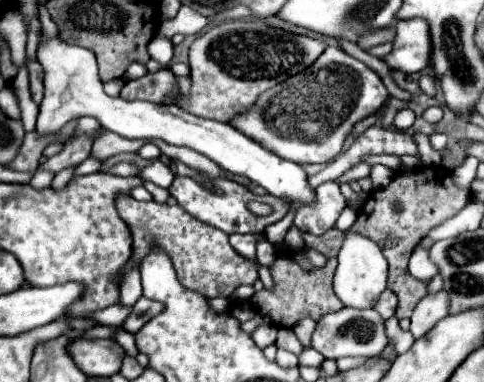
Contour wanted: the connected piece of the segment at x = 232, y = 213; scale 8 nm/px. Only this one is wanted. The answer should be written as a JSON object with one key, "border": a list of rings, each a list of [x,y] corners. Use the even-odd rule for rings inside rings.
{"border":[[[175,177],[173,185],[169,187],[169,193],[171,193],[171,195],[177,199],[177,203],[179,203],[183,209],[187,209],[187,213],[191,213],[195,219],[199,219],[199,221],[203,221],[203,223],[207,223],[207,225],[213,225],[213,227],[225,231],[227,235],[231,235],[231,233],[261,233],[267,225],[271,225],[271,223],[283,219],[291,209],[291,204],[284,202],[280,198],[269,197],[269,195],[251,195],[249,189],[245,189],[243,185],[239,185],[239,183],[231,181],[231,179],[221,179],[221,177],[217,177],[217,179],[213,179],[213,187],[215,187],[215,189],[221,189],[225,195],[213,193],[211,189],[203,187],[201,183],[197,183],[197,181],[191,179],[191,177]],[[251,199],[257,199],[257,201],[262,203],[269,203],[269,205],[273,207],[273,213],[271,213],[269,217],[253,215],[253,213],[247,209],[247,205],[245,205],[245,203],[251,201]]]}

